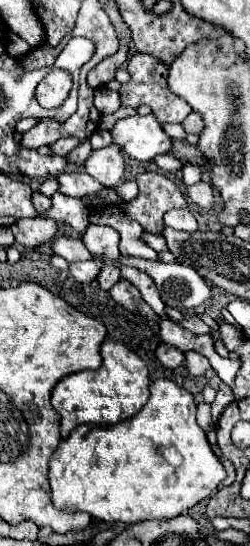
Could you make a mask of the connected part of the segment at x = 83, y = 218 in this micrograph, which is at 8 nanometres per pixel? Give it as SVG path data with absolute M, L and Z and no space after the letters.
M55 192L51 196L51 208L43 214L43 218L53 218L57 222L69 224L71 228L83 234L89 224L89 210L83 204L83 200Z

